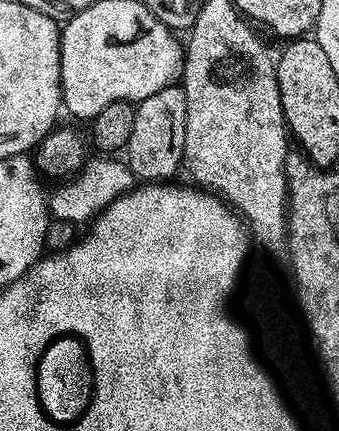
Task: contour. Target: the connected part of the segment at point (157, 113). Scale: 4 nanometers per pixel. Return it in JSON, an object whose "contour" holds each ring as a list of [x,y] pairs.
{"contour":[[[172,84],[153,92],[145,100],[138,102],[133,120],[133,136],[125,151],[125,161],[131,167],[136,179],[147,184],[163,184],[183,166],[185,152],[185,92],[182,85]]]}

